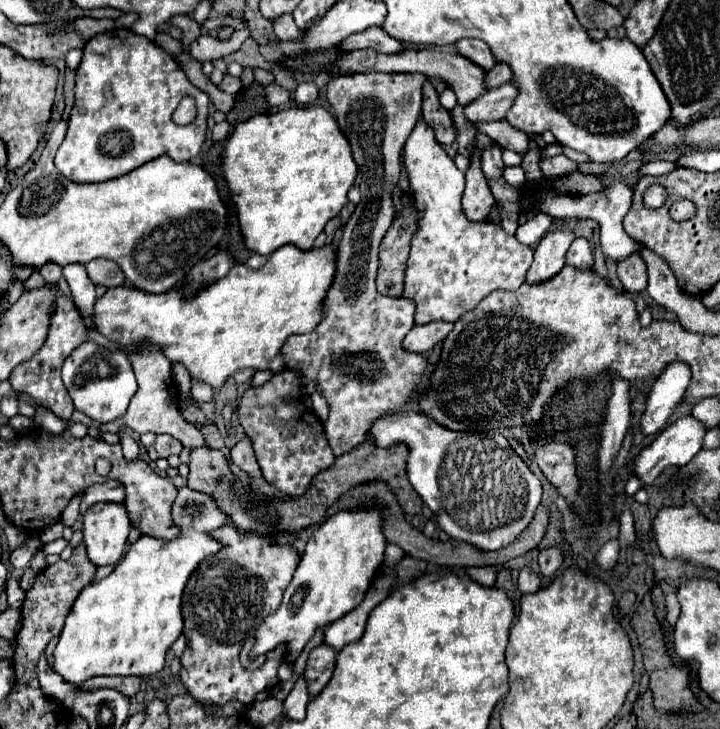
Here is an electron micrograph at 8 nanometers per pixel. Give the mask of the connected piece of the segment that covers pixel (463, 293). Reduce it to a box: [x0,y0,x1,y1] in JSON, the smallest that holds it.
[403,120,533,324]

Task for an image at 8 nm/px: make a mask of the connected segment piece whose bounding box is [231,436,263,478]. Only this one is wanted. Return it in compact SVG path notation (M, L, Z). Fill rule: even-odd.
M245 436L243 440L239 440L233 448L231 448L231 460L233 464L237 464L241 470L245 470L251 478L263 478L261 476L261 470L259 470L259 464L255 460L255 454L253 454L253 444L249 442L251 438Z

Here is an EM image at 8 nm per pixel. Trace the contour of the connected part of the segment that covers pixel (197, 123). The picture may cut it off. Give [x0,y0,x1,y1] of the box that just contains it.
[55,28,209,184]

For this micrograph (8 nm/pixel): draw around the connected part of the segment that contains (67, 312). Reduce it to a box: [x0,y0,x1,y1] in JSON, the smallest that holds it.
[9,292,85,420]

